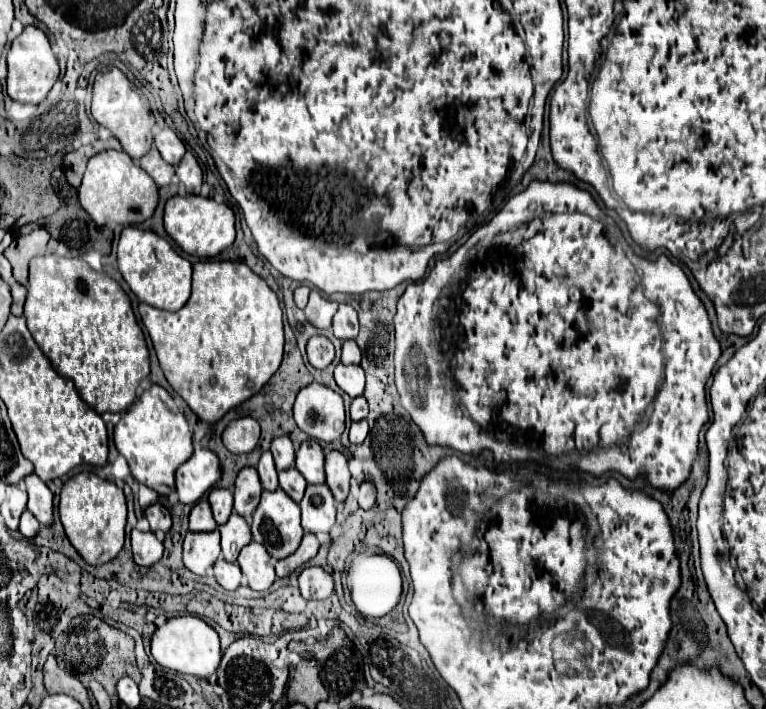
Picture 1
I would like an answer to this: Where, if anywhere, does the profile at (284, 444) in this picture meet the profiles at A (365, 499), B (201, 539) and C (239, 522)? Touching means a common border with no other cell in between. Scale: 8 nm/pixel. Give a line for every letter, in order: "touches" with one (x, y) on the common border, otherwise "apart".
A: apart
B: apart
C: apart

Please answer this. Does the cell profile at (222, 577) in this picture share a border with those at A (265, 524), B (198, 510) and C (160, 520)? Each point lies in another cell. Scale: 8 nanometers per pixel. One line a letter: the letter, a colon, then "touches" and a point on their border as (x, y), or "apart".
A: apart
B: apart
C: apart

